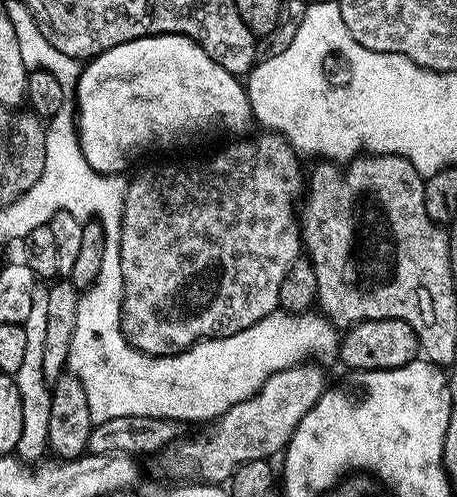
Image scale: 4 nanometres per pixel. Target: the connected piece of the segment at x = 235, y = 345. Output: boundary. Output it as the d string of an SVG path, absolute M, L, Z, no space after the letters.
M105 307L79 308L81 319L76 318L75 327L81 327L81 323L89 323L89 327L85 327L85 331L75 331L77 339L71 339L67 367L72 374L79 377L87 393L87 409L94 424L111 421L115 417L155 417L172 419L178 425L201 422L204 424L227 413L227 409L239 405L239 401L250 399L275 373L306 362L316 347L319 354L325 355L332 347L334 350L339 343L339 335L333 324L320 314L317 316L313 315L314 313L290 313L278 309L255 325L243 329L240 335L224 335L222 339L202 339L186 351L178 351L176 355L148 355L129 343L129 338L121 329L120 309L109 307L109 315L101 315Z

